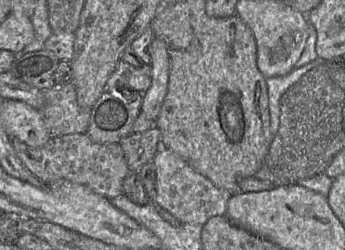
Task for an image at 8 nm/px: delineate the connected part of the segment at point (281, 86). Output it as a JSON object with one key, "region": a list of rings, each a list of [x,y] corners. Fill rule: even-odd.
{"region":[[[316,58],[310,63],[293,69],[290,73],[284,76],[275,76],[270,78],[265,78],[268,92],[268,106],[269,106],[269,115],[270,115],[270,130],[271,133],[275,136],[279,129],[280,124],[280,98],[282,95],[292,87],[303,75],[308,71],[313,69],[315,66],[323,63],[320,58]]]}

